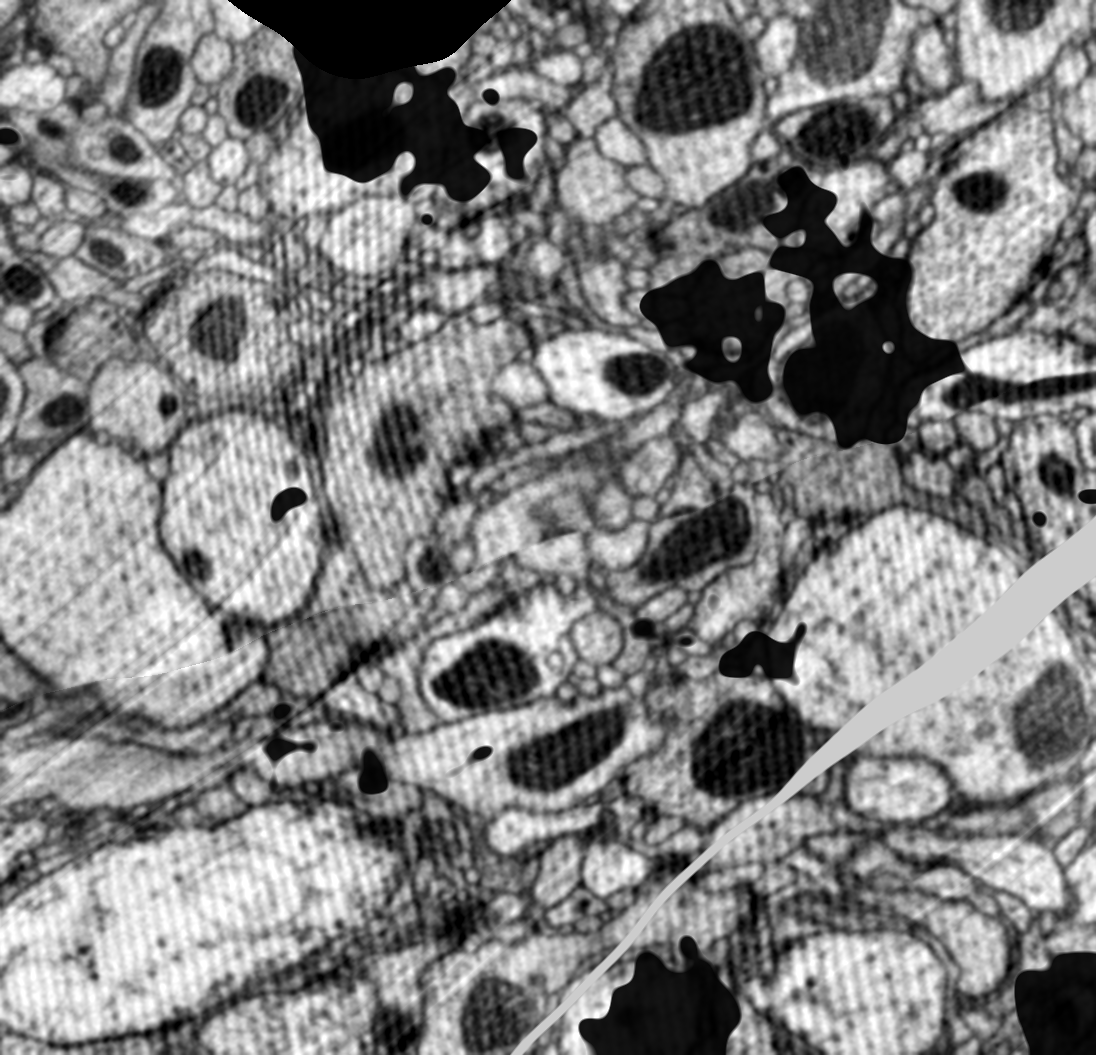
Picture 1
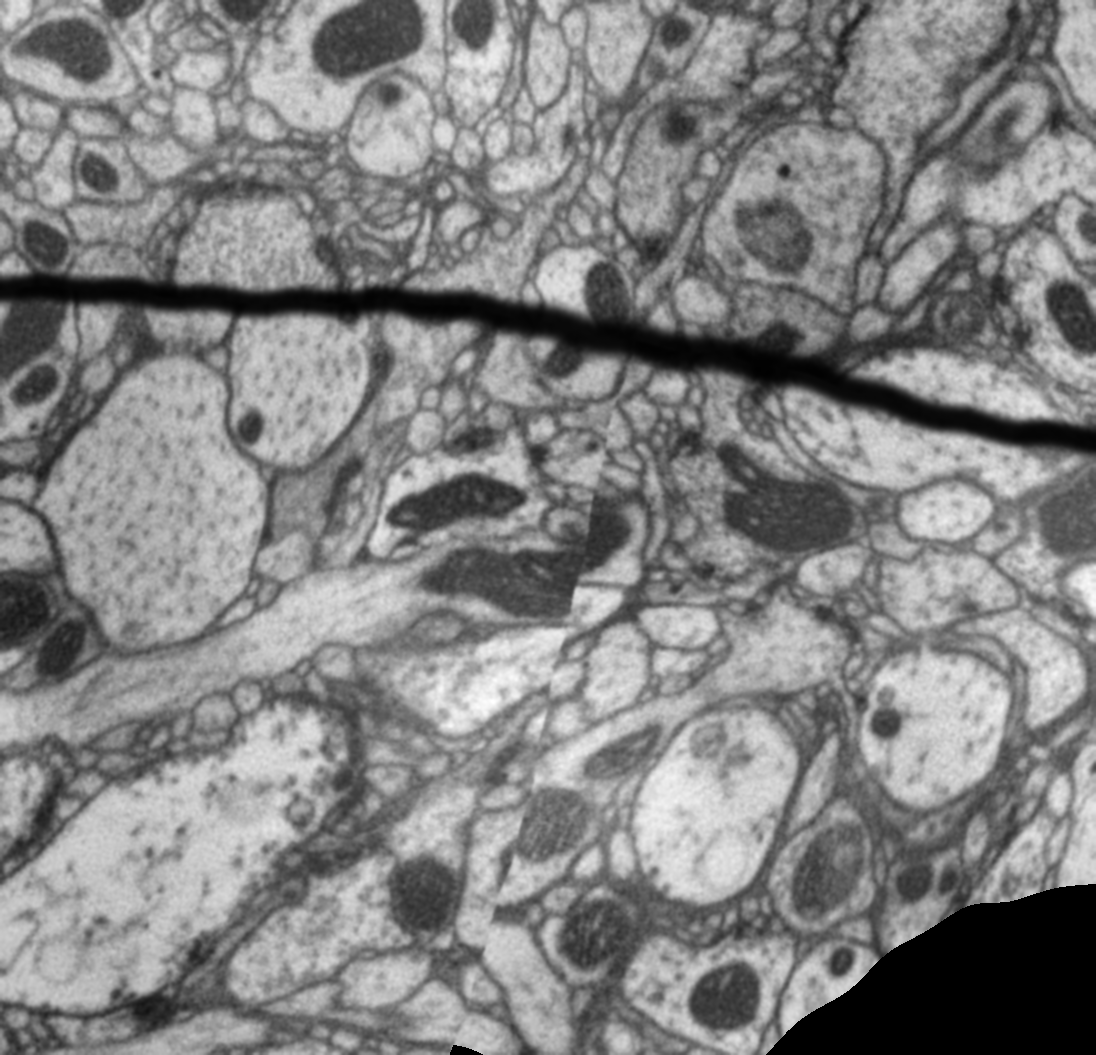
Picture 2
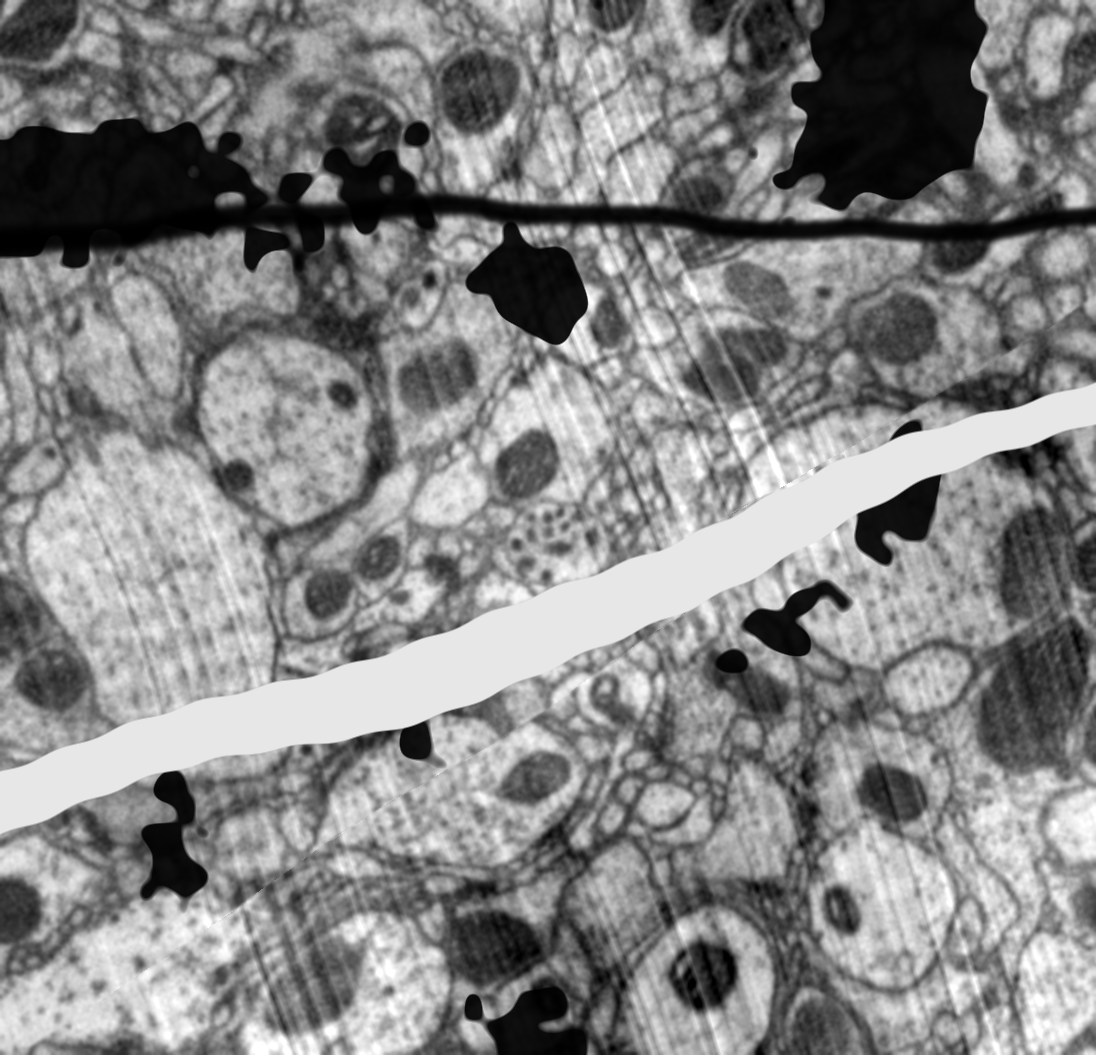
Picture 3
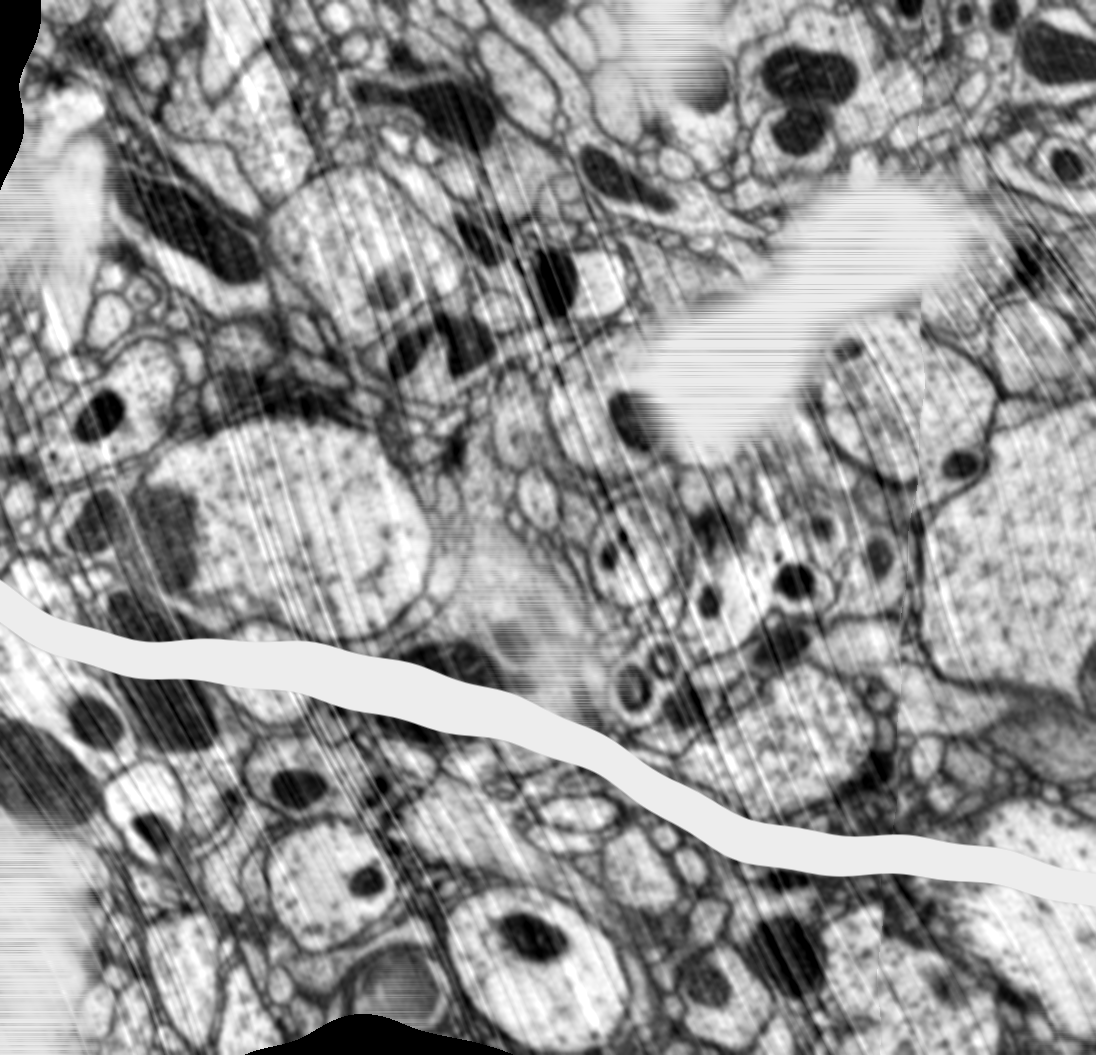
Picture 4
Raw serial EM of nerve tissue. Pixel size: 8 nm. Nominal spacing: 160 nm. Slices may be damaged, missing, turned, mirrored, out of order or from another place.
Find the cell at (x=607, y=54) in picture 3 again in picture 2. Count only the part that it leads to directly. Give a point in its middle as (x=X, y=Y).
(x=574, y=25)

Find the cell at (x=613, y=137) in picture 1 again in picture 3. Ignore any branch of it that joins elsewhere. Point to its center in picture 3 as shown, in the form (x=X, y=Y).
(x=569, y=53)

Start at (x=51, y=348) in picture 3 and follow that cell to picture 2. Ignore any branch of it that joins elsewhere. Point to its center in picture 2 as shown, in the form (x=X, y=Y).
(x=100, y=376)

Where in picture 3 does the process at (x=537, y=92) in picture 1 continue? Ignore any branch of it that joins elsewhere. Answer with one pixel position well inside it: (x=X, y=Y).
(x=384, y=2)

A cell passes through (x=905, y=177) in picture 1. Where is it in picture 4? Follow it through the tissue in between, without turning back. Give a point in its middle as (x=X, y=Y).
(x=337, y=17)

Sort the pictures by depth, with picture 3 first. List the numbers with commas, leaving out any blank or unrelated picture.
3, 4, 2, 1

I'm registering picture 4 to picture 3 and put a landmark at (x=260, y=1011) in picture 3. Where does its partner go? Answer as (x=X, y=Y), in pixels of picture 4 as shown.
(x=1001, y=1000)

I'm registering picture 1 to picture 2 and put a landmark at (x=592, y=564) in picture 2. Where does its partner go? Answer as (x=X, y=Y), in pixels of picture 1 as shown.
(x=558, y=787)

